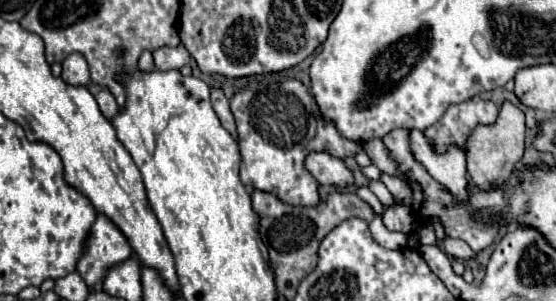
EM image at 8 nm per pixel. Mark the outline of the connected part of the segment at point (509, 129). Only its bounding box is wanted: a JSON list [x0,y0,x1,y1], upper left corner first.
[465,102,525,190]

